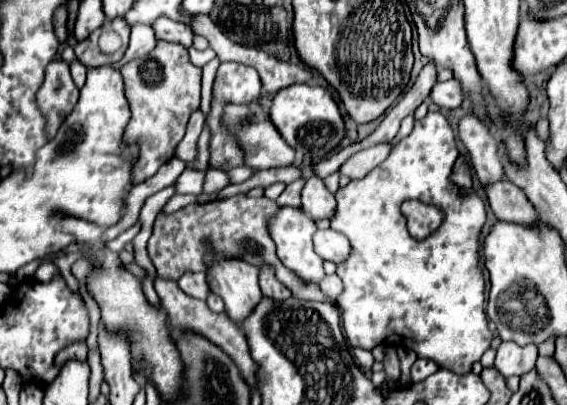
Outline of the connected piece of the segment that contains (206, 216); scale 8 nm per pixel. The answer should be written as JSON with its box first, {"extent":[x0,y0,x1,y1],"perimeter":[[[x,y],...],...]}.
{"extent":[149,194,329,302],"perimeter":[[[245,194],[233,196],[233,198],[217,198],[213,202],[205,204],[189,204],[185,208],[179,208],[173,214],[159,212],[153,224],[153,234],[149,238],[149,256],[157,268],[157,276],[165,280],[179,280],[185,272],[207,272],[205,254],[213,252],[217,260],[223,258],[239,258],[245,260],[257,268],[271,266],[275,270],[275,276],[279,282],[283,282],[293,296],[301,300],[313,300],[313,302],[329,302],[329,298],[321,292],[319,284],[313,282],[301,282],[297,274],[293,274],[289,268],[281,264],[277,256],[273,256],[273,240],[267,232],[267,220],[277,212],[277,204],[269,198],[249,198]]]}

